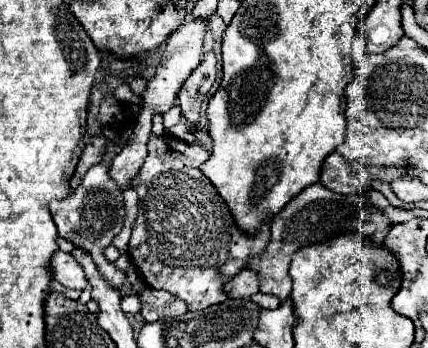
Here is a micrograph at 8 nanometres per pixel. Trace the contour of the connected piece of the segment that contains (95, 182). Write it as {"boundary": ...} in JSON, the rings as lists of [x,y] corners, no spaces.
{"boundary":[[[104,162],[94,164],[86,172],[86,176],[82,178],[82,182],[76,190],[72,190],[62,200],[50,202],[50,214],[52,214],[52,220],[58,228],[58,236],[68,240],[76,248],[82,248],[82,250],[90,252],[94,264],[98,264],[98,270],[102,272],[102,278],[114,290],[118,290],[122,294],[126,274],[122,270],[118,270],[114,264],[110,264],[108,258],[104,256],[104,248],[108,248],[112,244],[114,236],[124,226],[124,196],[122,196],[122,190],[112,180],[110,172],[108,172],[108,166]]]}

